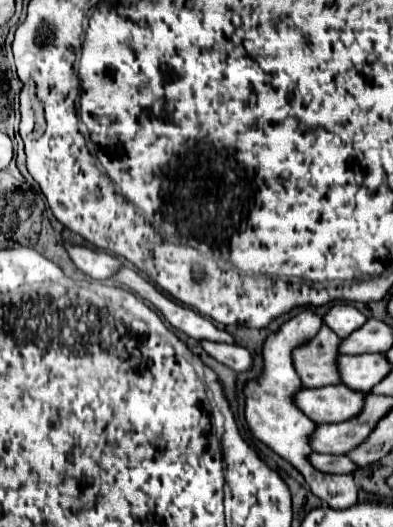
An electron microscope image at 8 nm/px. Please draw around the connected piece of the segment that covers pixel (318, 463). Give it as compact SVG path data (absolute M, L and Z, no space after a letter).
M312 453L310 461L322 473L352 473L356 469L356 465L346 455L320 455L320 453Z

